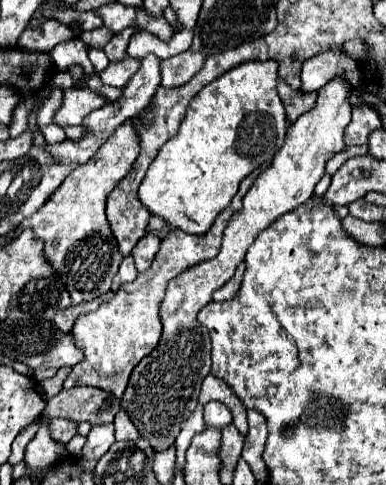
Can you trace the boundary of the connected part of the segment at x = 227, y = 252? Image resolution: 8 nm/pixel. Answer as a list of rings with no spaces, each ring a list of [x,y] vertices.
[[[334,77],[318,91],[314,109],[300,115],[296,123],[288,127],[286,143],[242,197],[242,209],[230,217],[218,255],[182,271],[168,283],[166,297],[160,305],[162,337],[154,351],[134,367],[120,399],[122,409],[138,427],[140,437],[148,439],[154,451],[164,451],[174,445],[182,423],[198,405],[202,379],[210,373],[210,335],[202,325],[198,333],[198,311],[210,303],[212,293],[234,275],[254,237],[312,197],[316,183],[324,175],[324,163],[344,147],[344,129],[350,123],[352,111],[350,91],[352,87],[344,77]]]

